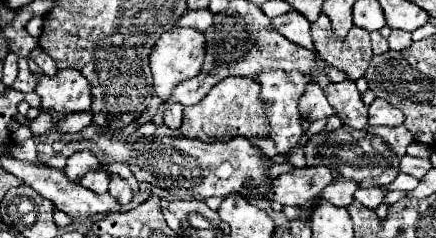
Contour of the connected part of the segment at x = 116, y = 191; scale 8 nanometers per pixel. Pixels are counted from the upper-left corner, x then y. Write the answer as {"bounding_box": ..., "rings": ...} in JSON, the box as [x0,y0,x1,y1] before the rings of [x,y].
{"bounding_box":[109,174,131,204],"rings":[[[111,174],[111,182],[109,182],[109,194],[119,202],[119,204],[129,204],[131,202],[131,188],[127,184],[127,180],[123,180],[117,174]]]}

